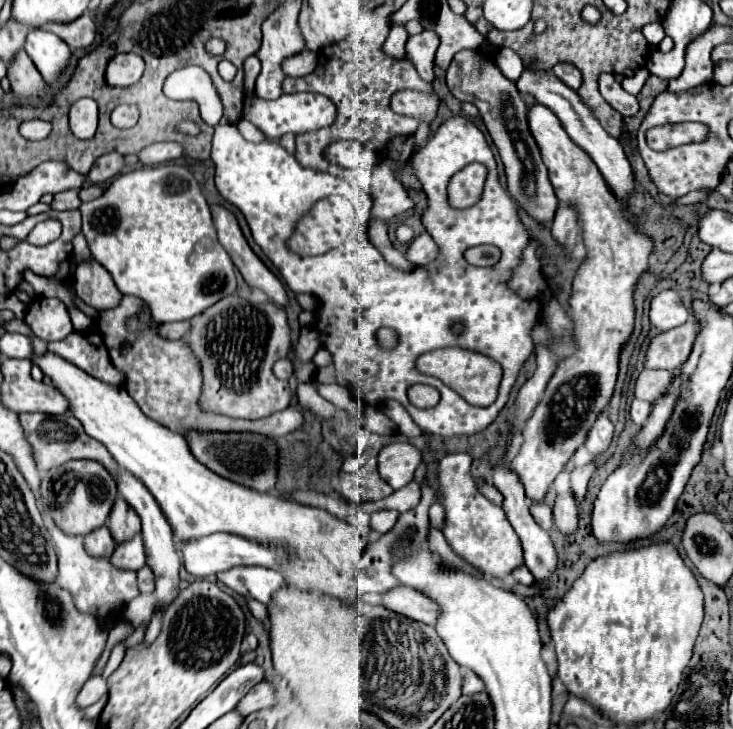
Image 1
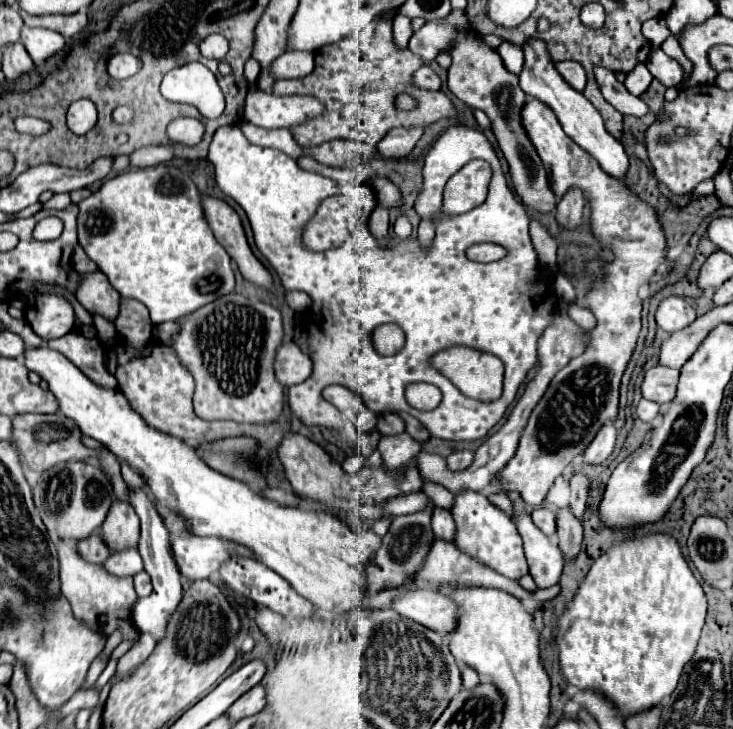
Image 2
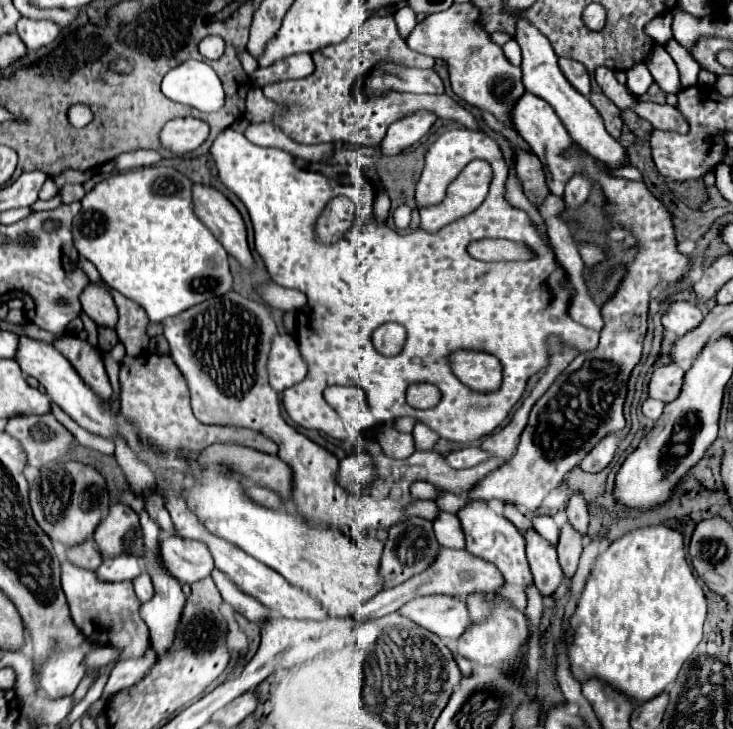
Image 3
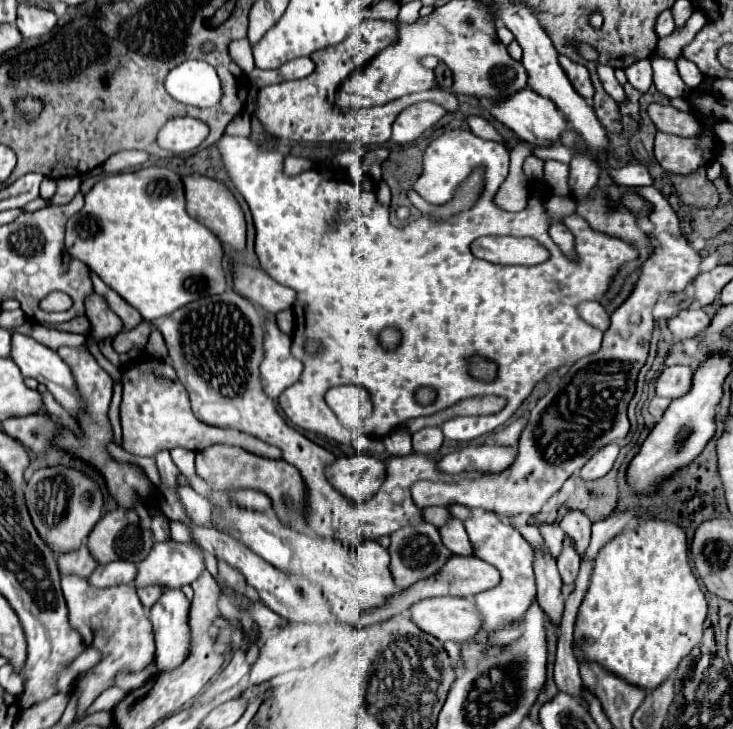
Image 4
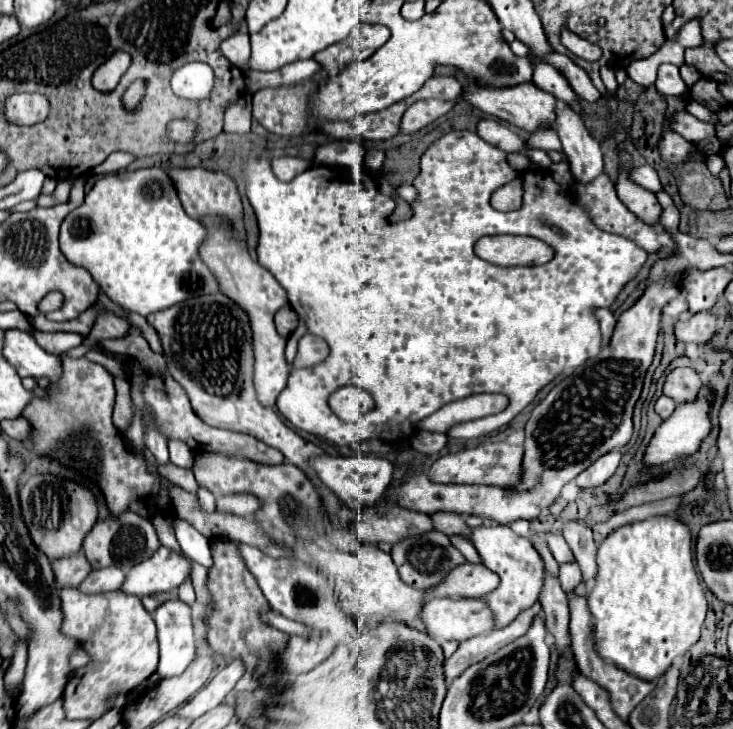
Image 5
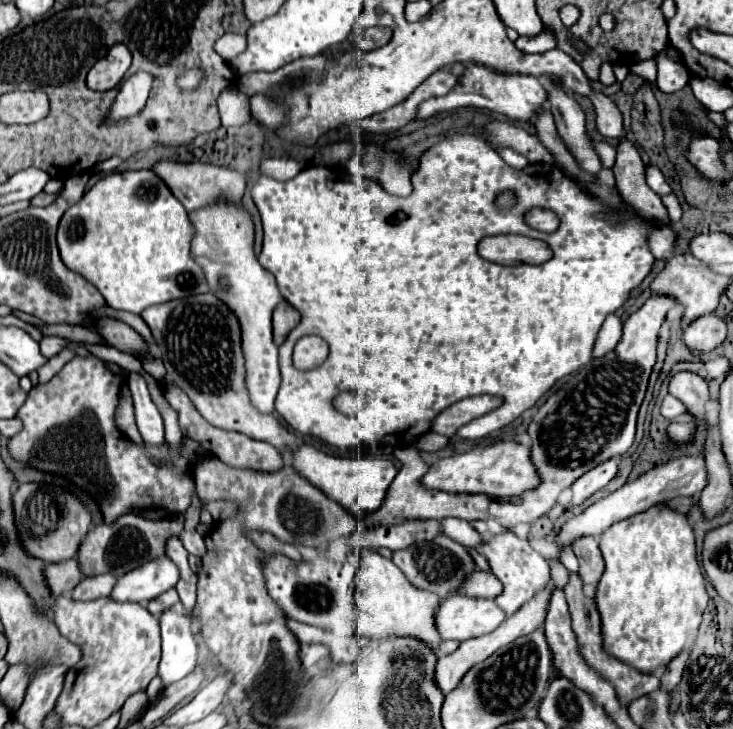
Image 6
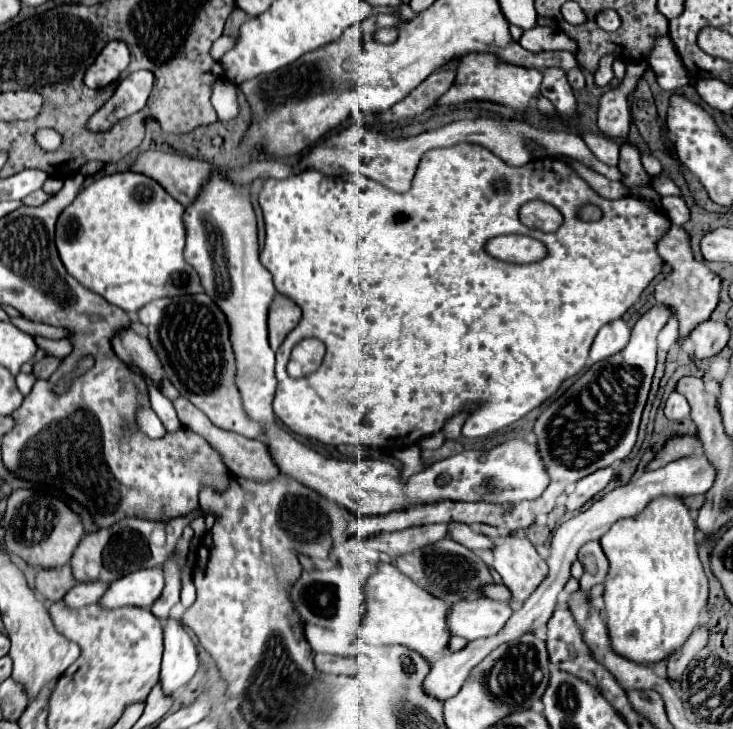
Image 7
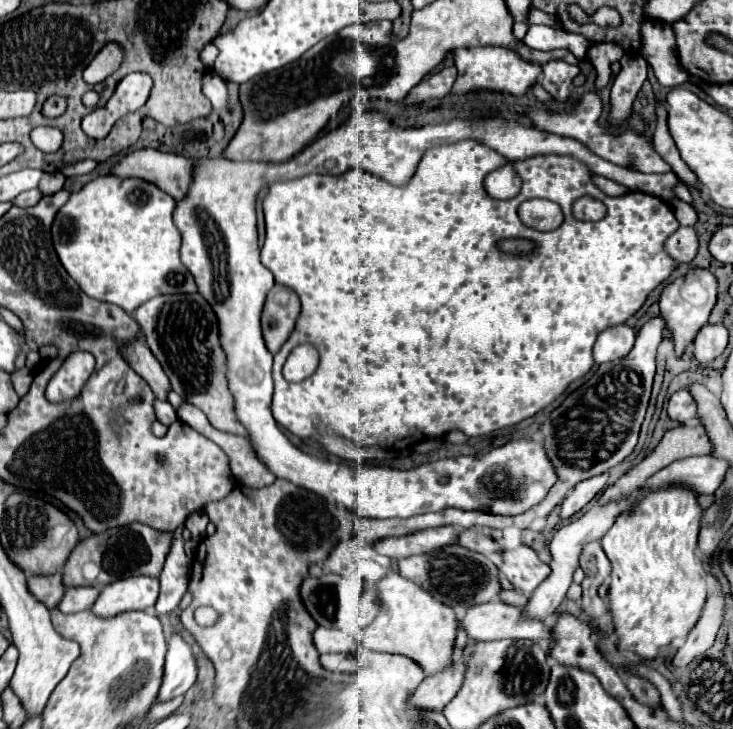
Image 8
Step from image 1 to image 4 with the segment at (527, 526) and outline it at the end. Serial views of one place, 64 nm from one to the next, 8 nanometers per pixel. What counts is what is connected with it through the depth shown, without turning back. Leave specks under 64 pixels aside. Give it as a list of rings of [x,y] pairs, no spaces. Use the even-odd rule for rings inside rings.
[[[534,552],[536,562],[534,562],[534,570],[536,570],[536,584],[538,584],[538,604],[544,612],[544,616],[556,626],[560,628],[562,622],[562,614],[564,614],[564,596],[562,596],[562,580],[556,568],[556,560],[550,554],[542,554],[542,552]]]

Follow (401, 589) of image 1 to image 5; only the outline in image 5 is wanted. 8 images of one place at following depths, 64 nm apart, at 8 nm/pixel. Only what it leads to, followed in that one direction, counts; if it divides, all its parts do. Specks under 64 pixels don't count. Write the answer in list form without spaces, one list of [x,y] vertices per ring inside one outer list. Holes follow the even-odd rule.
[[[434,598],[424,606],[424,622],[434,640],[468,640],[494,628],[494,612],[478,598]]]

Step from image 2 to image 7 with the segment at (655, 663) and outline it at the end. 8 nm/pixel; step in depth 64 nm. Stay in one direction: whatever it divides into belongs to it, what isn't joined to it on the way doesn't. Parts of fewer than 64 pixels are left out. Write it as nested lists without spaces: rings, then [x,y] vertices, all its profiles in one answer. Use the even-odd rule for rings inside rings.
[[[658,496],[638,516],[618,520],[608,534],[602,536],[600,544],[610,560],[610,572],[606,576],[604,604],[608,612],[608,630],[612,648],[632,660],[654,664],[668,658],[682,646],[700,622],[700,612],[708,602],[708,578],[698,558],[696,548],[696,522],[690,508],[680,496]]]

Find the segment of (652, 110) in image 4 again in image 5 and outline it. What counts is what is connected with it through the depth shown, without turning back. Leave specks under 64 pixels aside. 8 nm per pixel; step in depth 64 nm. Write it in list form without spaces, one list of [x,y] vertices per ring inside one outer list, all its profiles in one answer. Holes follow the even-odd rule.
[[[680,112],[672,118],[672,130],[682,134],[692,144],[698,144],[702,140],[710,140],[716,136],[716,130],[712,124],[700,122],[698,118],[694,118],[692,114],[686,114],[686,112]]]

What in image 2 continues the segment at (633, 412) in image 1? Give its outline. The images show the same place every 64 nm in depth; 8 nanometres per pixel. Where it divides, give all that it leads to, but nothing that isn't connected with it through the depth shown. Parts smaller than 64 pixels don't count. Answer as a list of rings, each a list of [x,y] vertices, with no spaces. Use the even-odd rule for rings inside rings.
[[[640,400],[638,408],[636,408],[636,414],[644,422],[654,422],[660,416],[660,406],[656,402],[650,402],[650,400]]]

